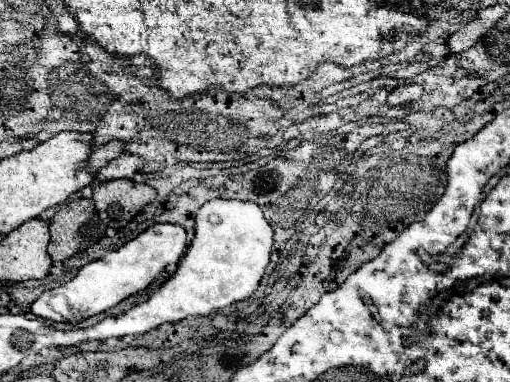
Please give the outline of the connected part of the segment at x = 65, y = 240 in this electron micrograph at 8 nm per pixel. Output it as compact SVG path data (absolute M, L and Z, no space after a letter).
M73 199L63 205L49 221L51 243L49 255L53 261L67 261L75 253L89 249L105 237L105 225L97 217L93 199Z

